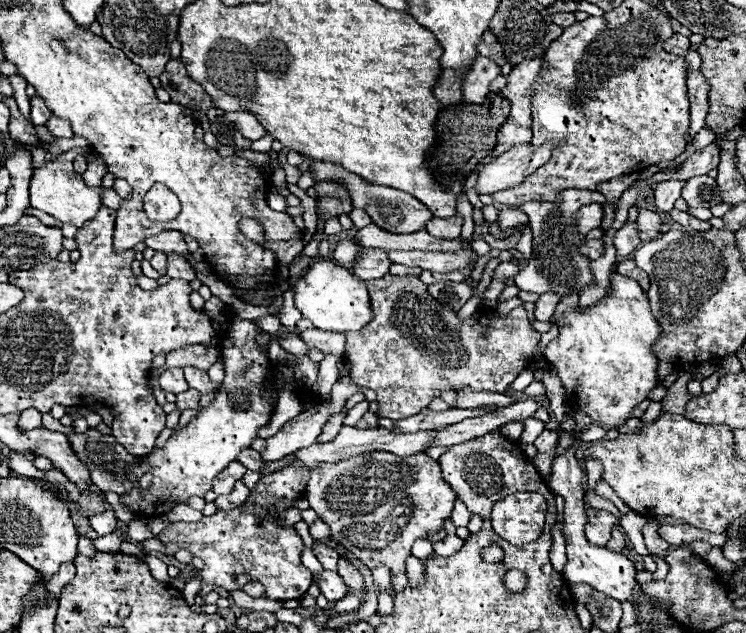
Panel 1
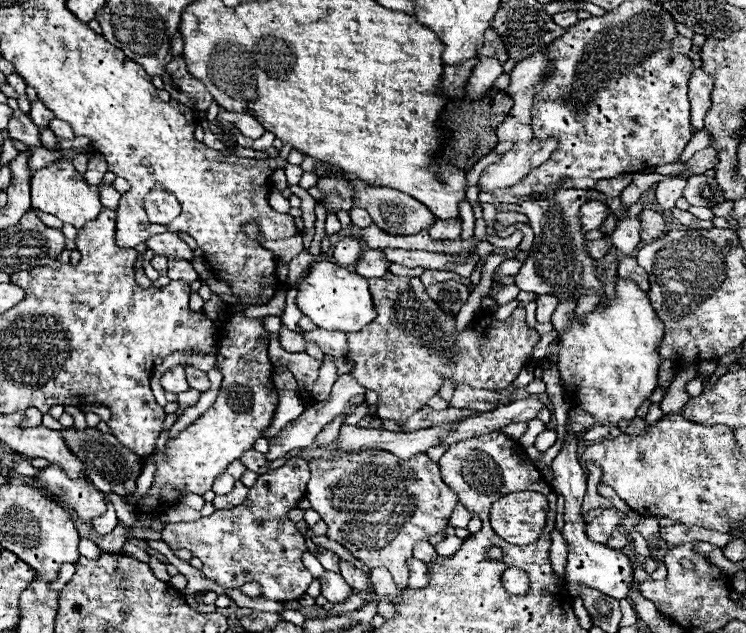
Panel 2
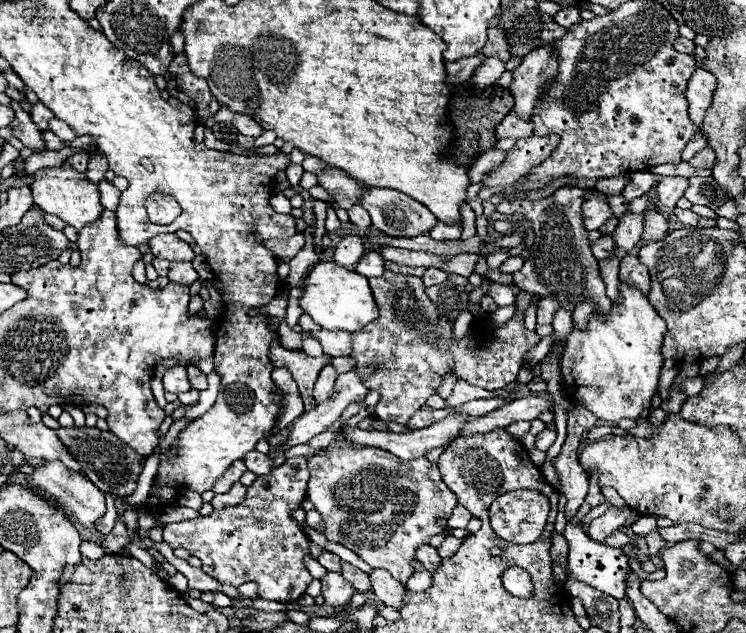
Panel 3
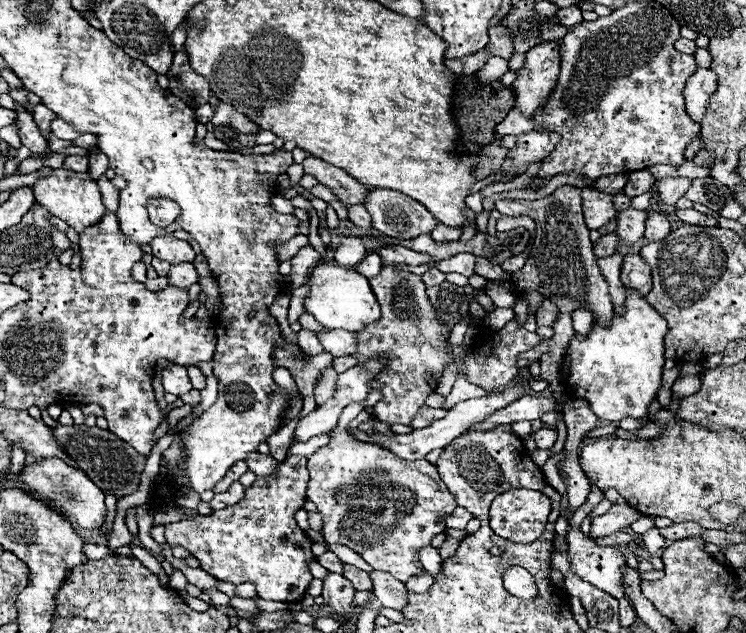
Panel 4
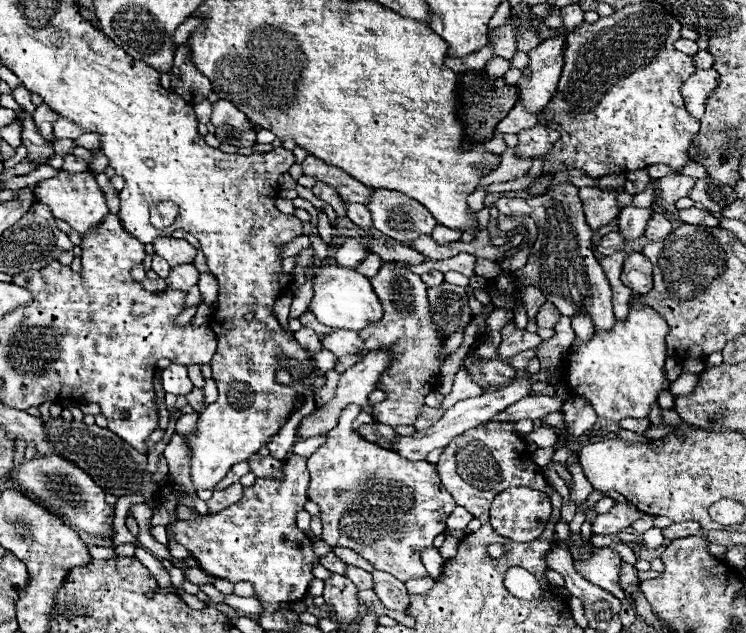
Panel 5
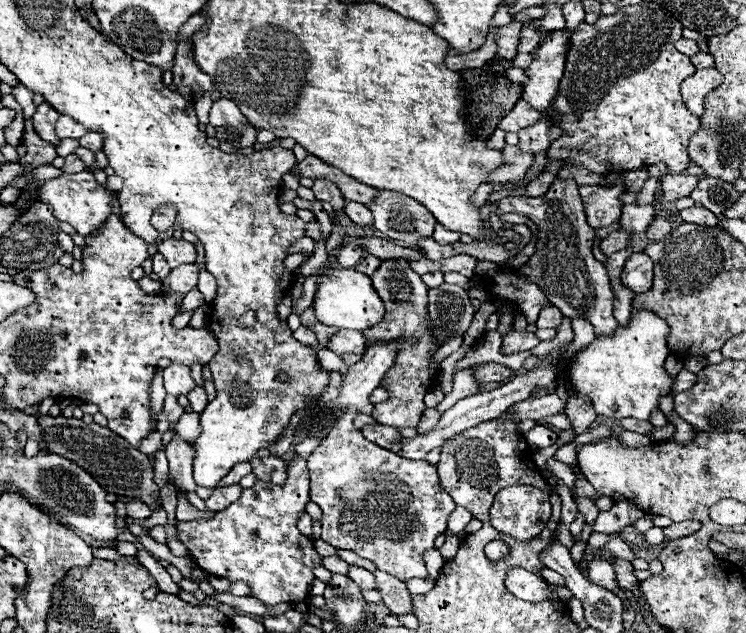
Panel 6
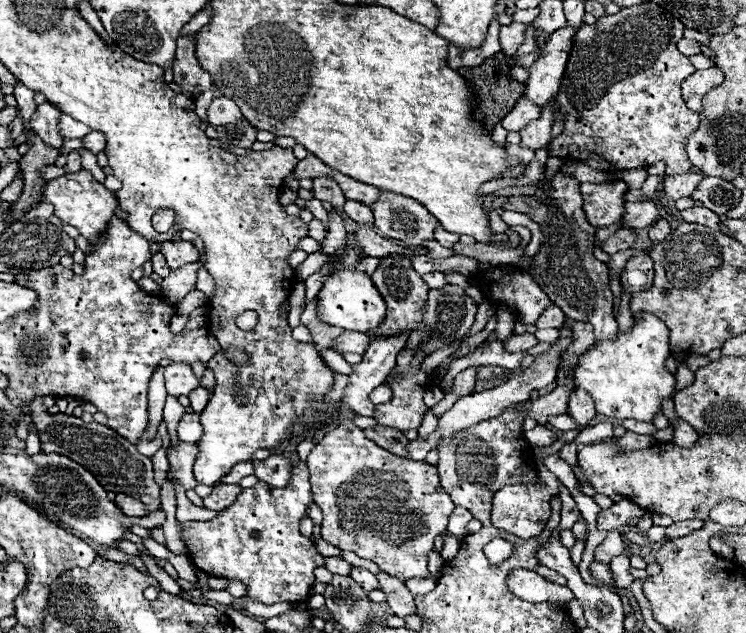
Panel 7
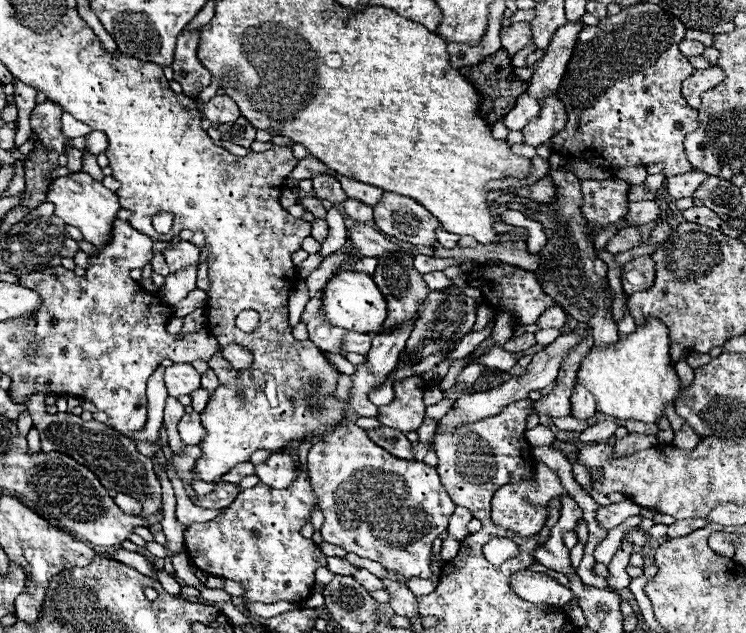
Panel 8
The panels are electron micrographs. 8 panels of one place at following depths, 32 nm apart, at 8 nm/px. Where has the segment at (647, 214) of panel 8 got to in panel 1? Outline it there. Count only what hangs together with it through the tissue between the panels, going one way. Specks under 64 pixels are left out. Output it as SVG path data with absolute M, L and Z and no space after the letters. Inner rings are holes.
M624 222L622 228L614 234L614 246L618 250L618 256L622 256L622 258L630 256L638 244L640 244L638 224L636 222Z

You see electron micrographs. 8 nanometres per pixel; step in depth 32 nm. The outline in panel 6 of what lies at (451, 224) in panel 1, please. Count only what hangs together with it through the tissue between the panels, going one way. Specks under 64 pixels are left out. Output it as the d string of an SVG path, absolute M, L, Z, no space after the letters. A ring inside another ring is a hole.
M436 226L436 228L434 228L434 240L436 240L438 244L442 244L442 246L448 246L448 244L458 242L458 240L460 240L460 234L454 234L454 232L446 230L444 226Z

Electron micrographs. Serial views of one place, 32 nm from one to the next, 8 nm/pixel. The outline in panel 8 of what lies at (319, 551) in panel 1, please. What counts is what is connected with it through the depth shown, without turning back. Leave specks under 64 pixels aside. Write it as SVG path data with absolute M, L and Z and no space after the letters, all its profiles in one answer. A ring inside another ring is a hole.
M330 556L328 558L328 570L332 572L332 574L342 574L342 576L352 576L354 574L354 570L356 570L356 566L352 566L348 560L344 560L344 558L336 558L336 556Z

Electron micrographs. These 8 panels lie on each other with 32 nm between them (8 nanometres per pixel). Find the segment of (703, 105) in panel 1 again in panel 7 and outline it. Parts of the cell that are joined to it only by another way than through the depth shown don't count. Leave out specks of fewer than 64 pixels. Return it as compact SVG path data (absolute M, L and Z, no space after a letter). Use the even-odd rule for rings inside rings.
M716 66L708 70L696 70L692 76L688 76L682 82L682 98L690 106L690 110L700 112L702 110L702 94L710 92L714 86L722 84L724 72L718 70Z

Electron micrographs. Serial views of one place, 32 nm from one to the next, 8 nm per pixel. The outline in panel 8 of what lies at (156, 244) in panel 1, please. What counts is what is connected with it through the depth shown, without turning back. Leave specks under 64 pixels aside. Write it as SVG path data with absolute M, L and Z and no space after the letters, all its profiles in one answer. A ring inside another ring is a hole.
M180 242L178 246L164 250L164 256L170 266L170 272L176 274L178 270L184 270L188 266L196 266L200 262L200 248L190 242Z

